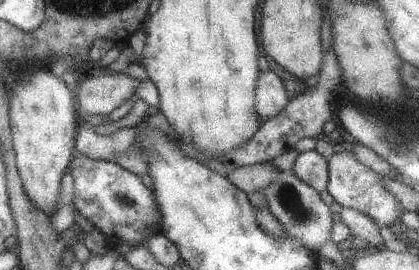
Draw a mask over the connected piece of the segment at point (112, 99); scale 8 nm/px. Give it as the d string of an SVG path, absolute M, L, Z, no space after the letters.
M106 73L85 75L85 81L76 83L75 94L76 116L82 121L82 115L107 115L113 108L120 106L125 100L134 98L139 81L127 73Z

